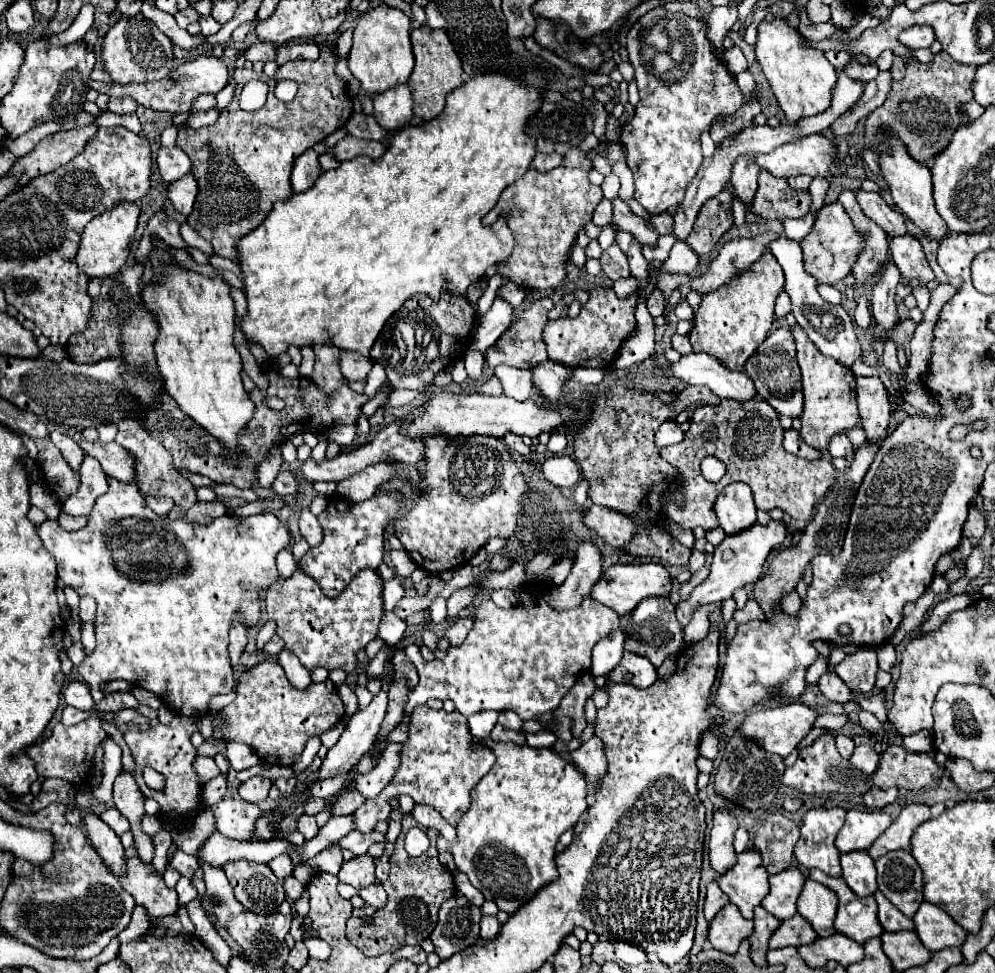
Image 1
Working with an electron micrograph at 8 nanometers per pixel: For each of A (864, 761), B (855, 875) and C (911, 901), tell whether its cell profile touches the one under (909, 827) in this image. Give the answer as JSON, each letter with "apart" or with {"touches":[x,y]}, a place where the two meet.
{"A":"apart","B":{"touches":[869,855]},"C":{"touches":[891,851]}}

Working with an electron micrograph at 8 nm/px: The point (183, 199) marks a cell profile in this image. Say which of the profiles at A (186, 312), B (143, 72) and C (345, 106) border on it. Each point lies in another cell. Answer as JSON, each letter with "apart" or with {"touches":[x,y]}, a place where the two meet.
{"A":"apart","B":"apart","C":{"touches":[196,194]}}

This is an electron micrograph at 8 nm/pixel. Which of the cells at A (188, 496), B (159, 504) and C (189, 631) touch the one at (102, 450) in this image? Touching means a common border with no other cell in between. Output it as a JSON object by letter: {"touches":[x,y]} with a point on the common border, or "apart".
{"A":{"touches":[132,453]},"B":"apart","C":{"touches":[120,480]}}

